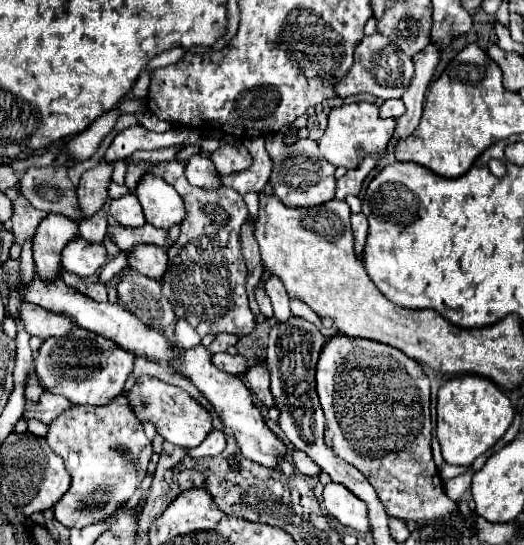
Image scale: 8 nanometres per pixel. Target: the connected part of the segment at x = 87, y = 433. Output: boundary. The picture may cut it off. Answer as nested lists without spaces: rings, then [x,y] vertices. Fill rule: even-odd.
[[[123,395],[105,407],[69,407],[61,419],[49,423],[45,441],[53,453],[65,461],[65,467],[71,475],[69,491],[53,507],[55,519],[69,529],[83,529],[91,523],[99,523],[107,519],[115,507],[121,505],[121,501],[125,503],[131,499],[147,473],[153,453],[151,441],[143,433],[141,421]]]

